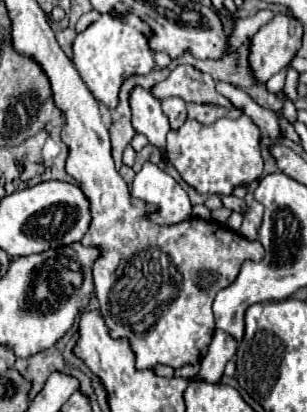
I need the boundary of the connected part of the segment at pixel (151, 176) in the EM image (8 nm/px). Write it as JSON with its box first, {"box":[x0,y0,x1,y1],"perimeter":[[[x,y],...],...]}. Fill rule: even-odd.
{"box":[131,161,193,225],"perimeter":[[[147,161],[143,169],[135,175],[131,195],[147,203],[159,205],[161,211],[155,215],[153,221],[161,225],[181,223],[193,215],[193,207],[185,189],[169,173],[165,173],[151,161]]]}

